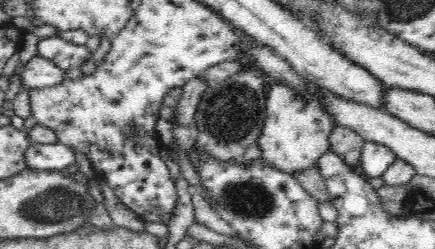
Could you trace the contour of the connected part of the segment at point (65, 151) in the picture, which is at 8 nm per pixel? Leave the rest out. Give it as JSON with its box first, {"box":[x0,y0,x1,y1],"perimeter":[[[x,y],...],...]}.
{"box":[24,142,75,171],"perimeter":[[[32,142],[24,157],[27,168],[31,170],[62,171],[75,163],[74,151],[60,142],[56,144]]]}

